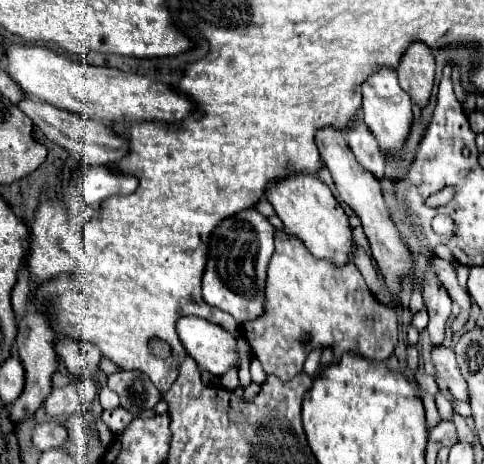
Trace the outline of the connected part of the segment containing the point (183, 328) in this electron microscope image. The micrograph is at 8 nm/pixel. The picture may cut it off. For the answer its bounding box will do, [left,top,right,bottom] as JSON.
[176,317,238,377]

